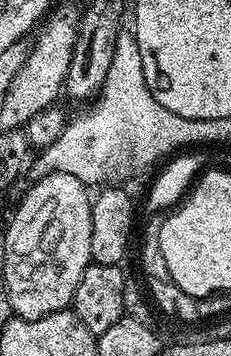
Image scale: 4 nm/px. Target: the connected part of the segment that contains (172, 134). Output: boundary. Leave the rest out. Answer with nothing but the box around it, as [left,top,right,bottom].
[22,30,212,186]

